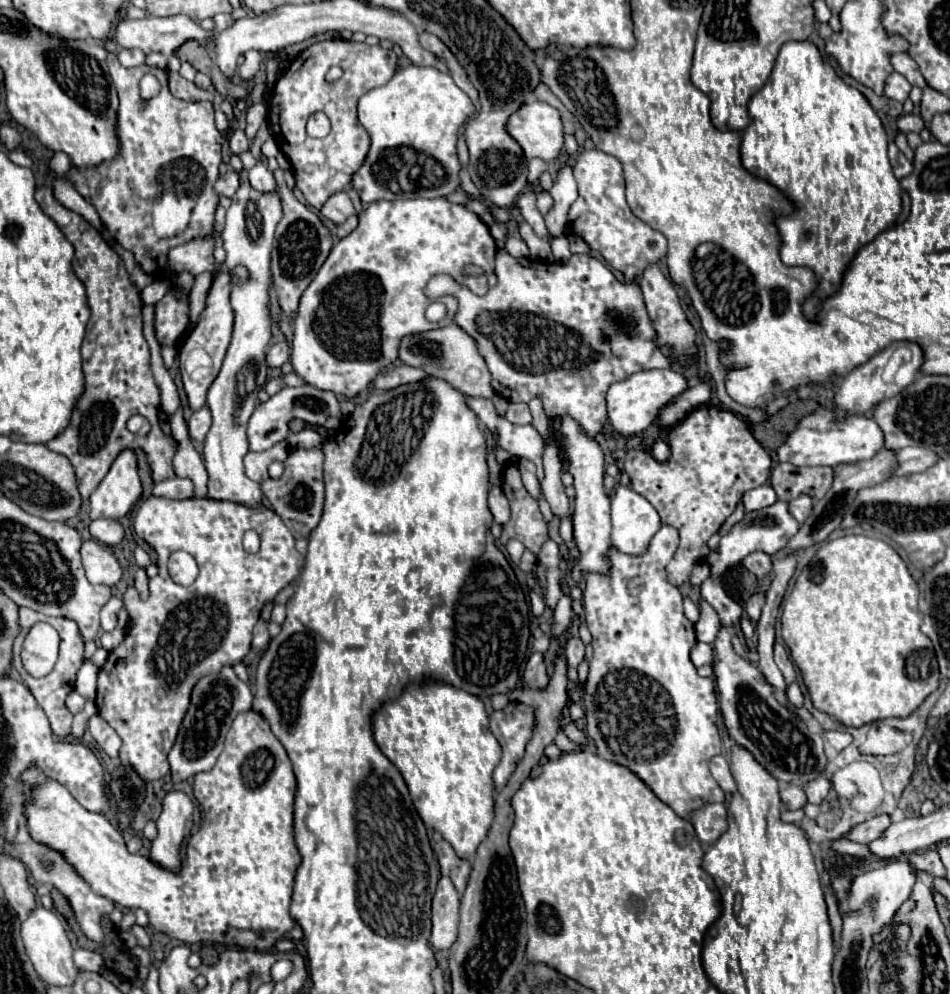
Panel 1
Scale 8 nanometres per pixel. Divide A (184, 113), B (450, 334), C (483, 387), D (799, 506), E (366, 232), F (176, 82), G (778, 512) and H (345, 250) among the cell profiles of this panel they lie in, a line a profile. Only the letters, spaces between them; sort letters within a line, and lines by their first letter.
A
B C
D
E H
F
G

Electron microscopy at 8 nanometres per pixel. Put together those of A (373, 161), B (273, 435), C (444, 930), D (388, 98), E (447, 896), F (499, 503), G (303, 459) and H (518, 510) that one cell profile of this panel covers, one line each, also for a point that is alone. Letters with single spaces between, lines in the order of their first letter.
A D
B
C E
F
G
H

